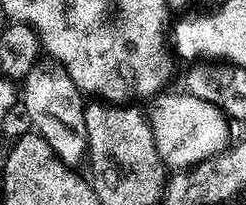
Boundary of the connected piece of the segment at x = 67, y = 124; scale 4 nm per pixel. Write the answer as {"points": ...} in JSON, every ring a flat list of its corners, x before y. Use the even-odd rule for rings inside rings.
{"points":[[48,63,48,68,36,66,21,81,21,106,27,110,31,119,30,127,38,132,45,142,73,169,80,167,79,163,86,161,89,156,87,131,85,130,85,96,69,78,69,74,60,68,58,63]]}

